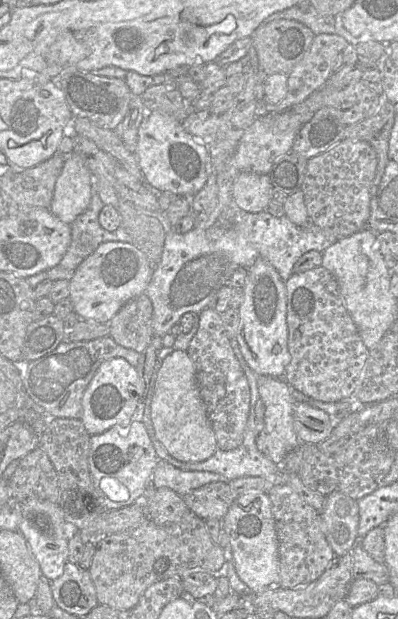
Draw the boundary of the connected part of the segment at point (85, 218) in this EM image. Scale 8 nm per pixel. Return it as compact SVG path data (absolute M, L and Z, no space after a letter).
M93 178L92 197L87 209L71 223L71 241L61 261L46 270L47 279L51 281L70 281L77 267L90 256L100 244L120 241L133 244L133 239L121 226L113 232L105 230L98 221L104 203L95 190Z

